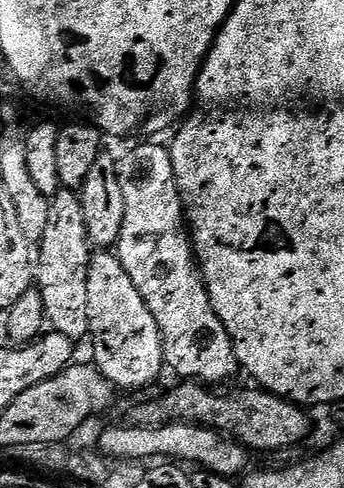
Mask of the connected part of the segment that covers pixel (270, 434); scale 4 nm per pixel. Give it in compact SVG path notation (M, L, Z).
M187 379L176 387L172 393L159 397L156 401L139 401L127 409L126 420L132 425L170 425L173 421L189 421L201 425L209 425L220 433L226 433L247 446L250 450L255 449L287 449L298 441L307 437L311 429L311 421L307 418L308 410L300 407L296 402L289 401L285 397L278 397L276 393L268 393L262 387L255 389L227 389L224 393L214 393L214 388L197 380Z

